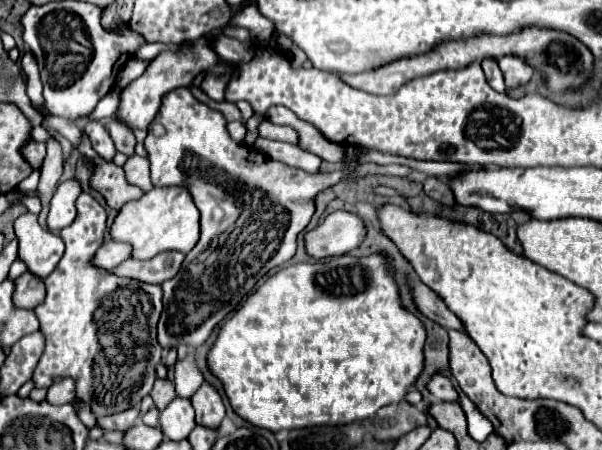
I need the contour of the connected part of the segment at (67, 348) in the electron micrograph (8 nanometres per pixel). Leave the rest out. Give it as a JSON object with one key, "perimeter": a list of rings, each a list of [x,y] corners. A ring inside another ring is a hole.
{"perimeter":[[[81,193],[77,199],[75,221],[59,231],[59,237],[65,243],[65,255],[61,257],[59,265],[45,277],[47,297],[39,307],[35,307],[35,315],[47,341],[41,361],[33,373],[35,387],[49,387],[55,375],[73,377],[77,383],[75,397],[91,405],[97,417],[139,405],[139,401],[153,387],[155,367],[163,353],[163,347],[155,337],[157,321],[163,311],[161,285],[145,285],[129,277],[119,277],[109,271],[95,269],[95,265],[91,265],[95,249],[103,245],[105,229],[105,209],[93,195]],[[117,289],[123,289],[123,293],[115,293]]]}

